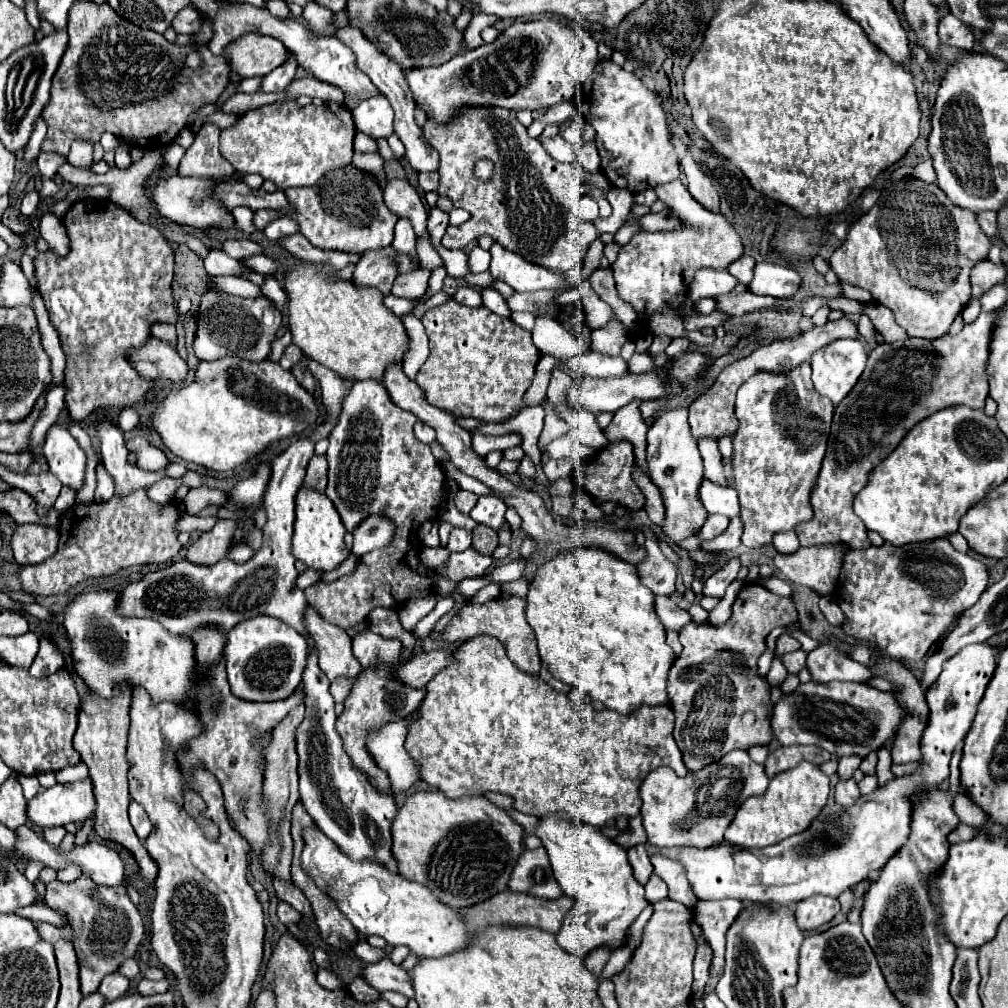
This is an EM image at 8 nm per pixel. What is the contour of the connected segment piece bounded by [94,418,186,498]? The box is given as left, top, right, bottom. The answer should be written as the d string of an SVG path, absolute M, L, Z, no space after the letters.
M98 420L94 424L94 430L100 434L102 440L102 464L108 470L108 474L114 478L114 496L124 498L132 494L134 490L146 488L160 478L180 478L180 474L186 474L186 466L181 463L170 462L164 470L148 472L138 468L136 464L128 462L128 450L124 448L124 432L114 426L108 420Z

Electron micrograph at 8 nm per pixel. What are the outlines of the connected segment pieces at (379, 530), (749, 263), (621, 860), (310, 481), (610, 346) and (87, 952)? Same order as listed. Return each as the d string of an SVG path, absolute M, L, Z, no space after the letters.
M370 516L352 534L354 534L352 554L362 556L362 554L368 554L376 548L388 546L394 538L394 524L384 518Z
M742 256L742 258L738 258L738 262L734 262L734 266L730 266L730 274L738 280L738 282L742 282L742 284L748 284L750 280L752 280L752 276L754 276L754 258L752 256Z
M556 816L542 818L536 836L550 856L558 886L566 896L576 898L574 908L566 914L562 928L556 934L558 946L580 960L596 948L616 950L624 946L630 926L648 904L644 886L632 874L626 850L602 836L596 826L578 826L572 824L572 820Z
M314 456L308 464L306 470L306 478L304 478L304 486L306 488L314 488L318 492L326 490L326 482L328 482L328 462L324 456Z
M612 318L612 322L606 328L591 331L590 350L616 356L620 354L620 348L628 340L630 340L630 332L616 318Z
M80 876L78 880L68 882L68 884L64 884L60 880L52 880L46 884L44 900L46 900L46 906L50 906L52 910L62 910L68 918L70 928L74 930L74 942L72 944L74 944L74 952L78 958L78 966L80 966L80 992L82 992L82 996L94 994L106 974L116 972L126 958L134 958L138 944L144 938L144 922L142 922L138 908L130 902L130 898L126 894L126 882L122 882L116 888L106 888L106 886L94 884L86 876Z

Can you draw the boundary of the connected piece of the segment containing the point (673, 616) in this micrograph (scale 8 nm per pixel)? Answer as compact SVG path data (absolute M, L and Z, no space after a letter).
M654 596L654 610L656 610L658 618L662 620L662 624L672 630L682 630L684 626L688 626L692 622L690 614L686 610L678 608L674 604L674 600L670 600L670 598Z

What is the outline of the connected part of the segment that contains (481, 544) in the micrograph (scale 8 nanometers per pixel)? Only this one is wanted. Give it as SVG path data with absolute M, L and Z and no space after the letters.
M478 524L478 528L474 530L474 548L482 554L488 554L498 546L498 534L492 528L486 528L482 524Z

